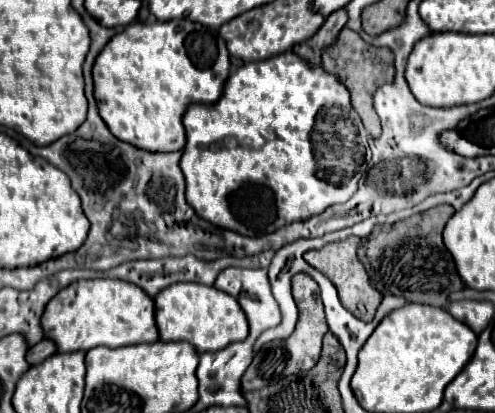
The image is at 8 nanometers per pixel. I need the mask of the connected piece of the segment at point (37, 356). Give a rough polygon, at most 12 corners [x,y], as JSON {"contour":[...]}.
{"contour":[[42,339],[28,349],[26,361],[38,365],[56,353],[54,343]]}

